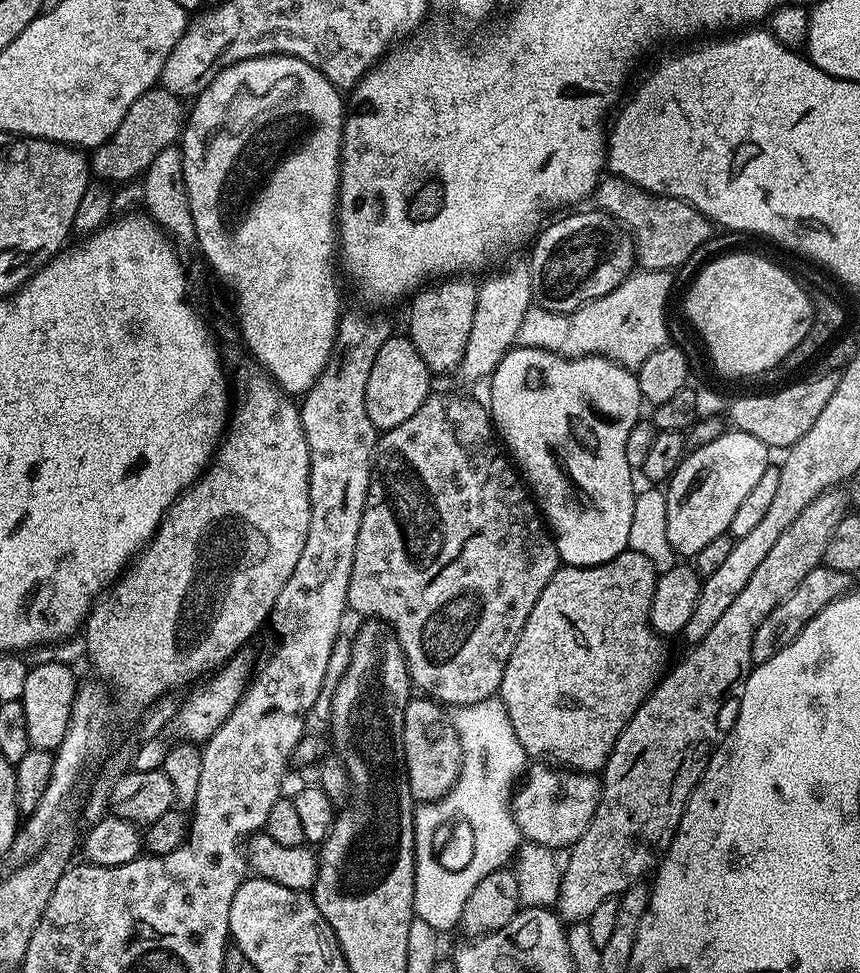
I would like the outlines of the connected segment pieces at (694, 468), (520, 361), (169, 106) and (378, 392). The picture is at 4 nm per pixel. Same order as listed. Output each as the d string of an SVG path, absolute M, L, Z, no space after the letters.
M728 430L725 431L724 435L714 438L714 442L710 442L708 446L702 446L700 449L689 451L687 455L680 460L666 484L666 495L668 497L668 501L666 502L666 538L670 540L670 546L676 552L677 557L695 558L698 554L698 550L702 550L702 546L707 546L708 543L714 542L714 538L718 538L727 533L730 521L734 518L734 514L738 510L738 505L746 498L746 494L750 494L750 490L754 490L754 486L758 486L762 474L770 466L768 454L770 454L770 448L760 441L758 437L737 430Z
M513 346L508 353L498 362L498 366L492 371L490 385L492 393L486 399L487 407L492 417L492 427L499 436L501 443L507 448L515 467L522 473L523 483L527 491L532 492L535 503L546 521L555 542L561 561L565 565L574 568L589 568L610 562L618 553L628 548L630 538L630 518L634 518L634 502L637 489L632 488L632 476L634 469L630 462L626 462L626 438L630 438L630 430L635 424L641 423L640 404L642 397L636 372L631 367L625 366L619 360L609 358L604 354L561 354L551 348L528 348L525 346Z
M162 86L152 88L146 94L142 94L142 98L138 98L138 102L134 102L134 106L130 106L130 110L126 110L126 114L122 118L122 122L118 126L118 130L114 130L114 134L106 141L102 147L95 149L90 156L90 172L93 177L96 176L100 180L109 180L112 184L124 184L127 180L143 177L144 171L150 166L150 162L154 162L154 158L158 158L158 154L162 154L162 150L173 147L181 139L186 123L186 104L181 97L170 94Z
M394 334L382 342L378 358L370 369L370 379L366 381L366 408L378 430L387 430L406 422L410 414L422 406L422 402L433 391L433 373L418 350L415 342L404 334Z

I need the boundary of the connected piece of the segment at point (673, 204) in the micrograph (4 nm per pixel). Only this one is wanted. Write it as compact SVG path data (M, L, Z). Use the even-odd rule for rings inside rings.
M604 178L597 184L594 193L595 207L601 213L613 216L618 223L624 224L629 232L630 243L634 253L634 260L641 269L662 272L665 270L676 270L679 264L684 264L708 239L712 236L714 225L708 217L704 216L694 206L690 206L685 200L669 200L666 196L653 196L651 192L645 192L636 184L619 178Z

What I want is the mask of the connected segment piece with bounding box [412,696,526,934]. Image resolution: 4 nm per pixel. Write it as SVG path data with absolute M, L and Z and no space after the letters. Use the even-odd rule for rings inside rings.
M498 696L492 697L490 699L484 699L482 702L477 704L466 704L457 707L454 712L454 723L456 726L456 732L459 734L460 745L464 750L464 762L460 765L460 777L456 780L455 786L449 792L449 799L460 800L464 803L461 804L460 808L464 816L464 820L470 826L471 840L472 840L472 852L473 856L469 858L468 864L464 864L461 868L456 868L453 872L447 868L446 865L440 864L439 860L436 859L436 854L433 851L438 849L440 843L448 842L452 838L452 830L446 824L451 820L452 816L448 812L430 812L424 808L424 806L417 807L413 813L413 828L415 830L415 890L414 890L414 902L412 907L414 909L414 916L418 919L422 919L424 922L428 922L430 926L436 929L440 934L448 934L453 930L452 927L457 927L457 924L461 921L462 910L466 906L466 898L470 898L470 894L474 891L474 886L478 886L478 882L482 882L482 878L486 874L490 874L494 869L501 867L505 863L504 860L504 847L512 848L512 850L519 849L522 844L522 835L520 833L520 826L516 823L516 814L513 808L514 802L514 791L517 787L517 780L520 774L524 770L524 763L526 763L526 757L524 751L522 750L522 744L518 742L518 736L514 732L514 726L510 725L510 716L506 713L506 706L501 702Z

